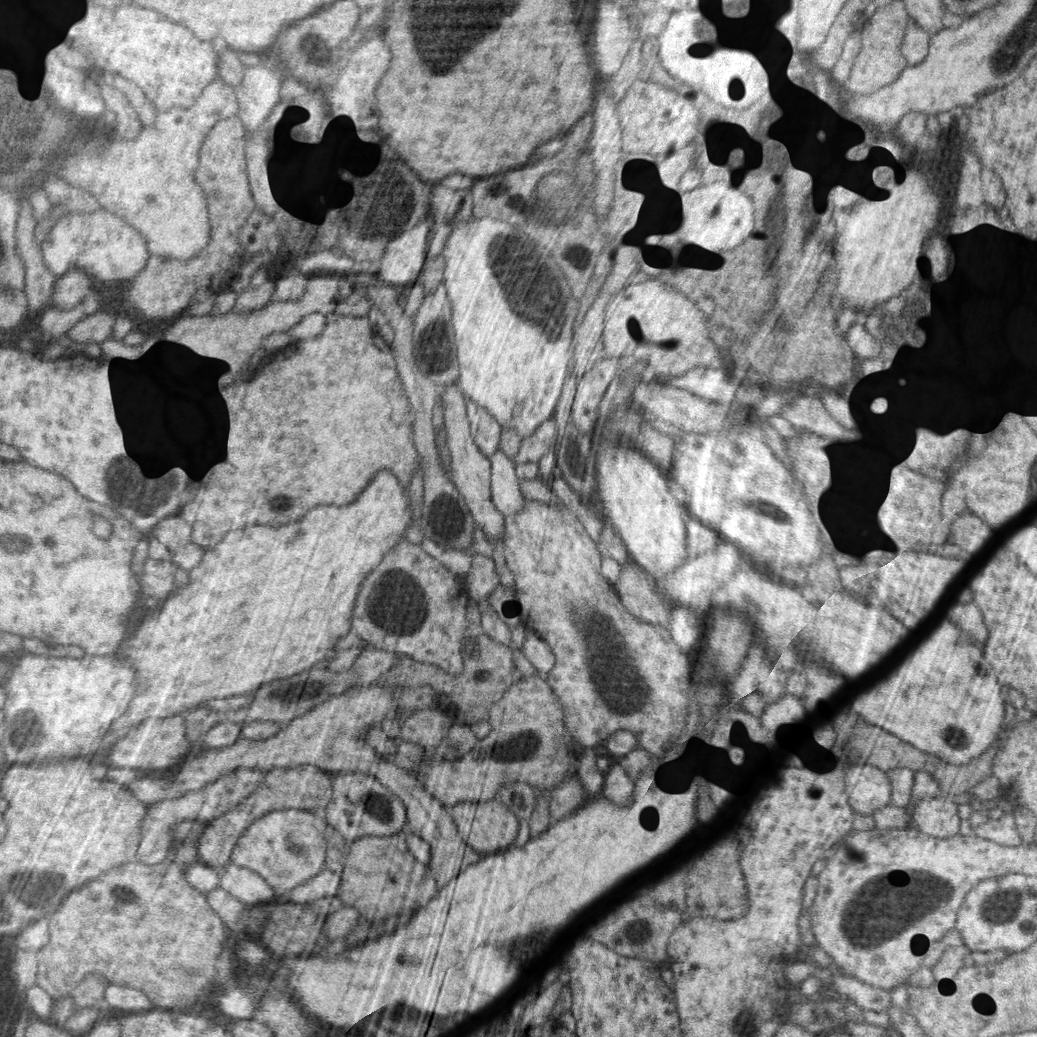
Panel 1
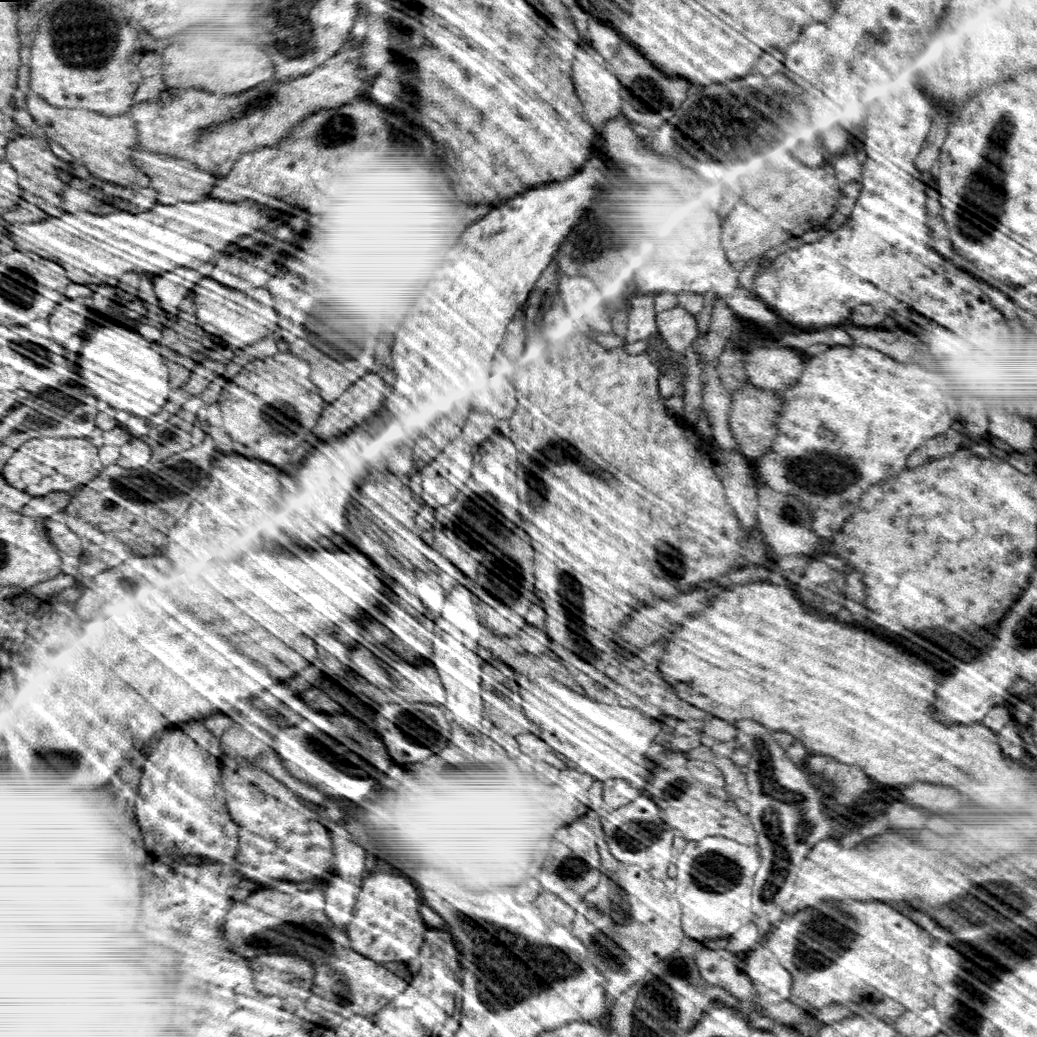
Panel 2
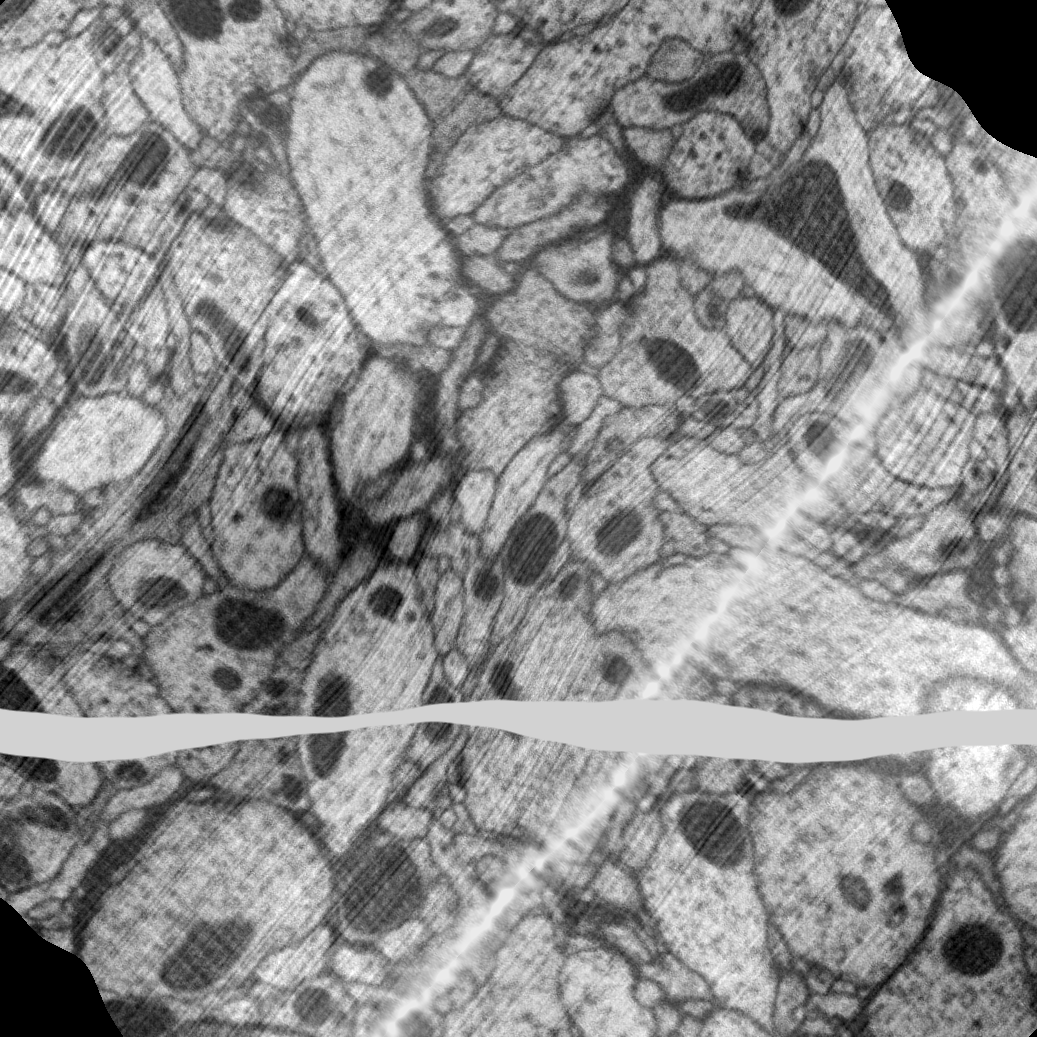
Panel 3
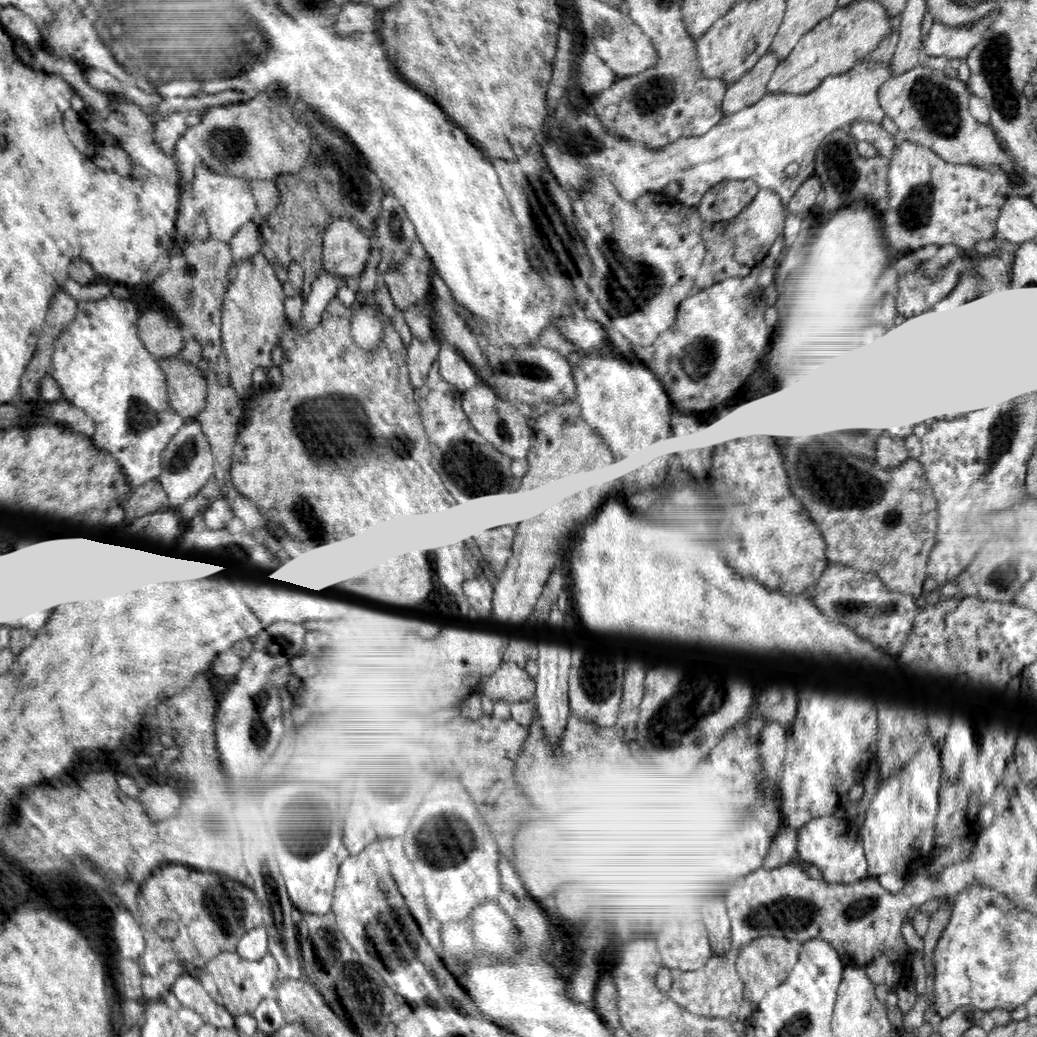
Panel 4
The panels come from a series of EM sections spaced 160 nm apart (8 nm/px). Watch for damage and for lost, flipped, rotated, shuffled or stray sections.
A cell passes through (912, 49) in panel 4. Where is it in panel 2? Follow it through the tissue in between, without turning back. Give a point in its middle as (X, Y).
(7, 191)

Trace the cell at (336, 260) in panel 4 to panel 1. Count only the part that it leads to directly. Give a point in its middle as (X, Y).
(406, 258)

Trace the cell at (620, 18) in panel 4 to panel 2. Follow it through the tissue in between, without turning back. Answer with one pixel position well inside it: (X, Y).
(187, 125)

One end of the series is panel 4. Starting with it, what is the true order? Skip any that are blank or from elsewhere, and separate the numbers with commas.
4, 2, 3, 1

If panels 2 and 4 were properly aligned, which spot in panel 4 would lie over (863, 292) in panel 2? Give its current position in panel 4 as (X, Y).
(73, 232)

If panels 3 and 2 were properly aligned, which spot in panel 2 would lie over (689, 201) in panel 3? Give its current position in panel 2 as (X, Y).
(395, 873)

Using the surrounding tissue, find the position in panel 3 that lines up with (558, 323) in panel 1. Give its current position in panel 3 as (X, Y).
(334, 634)

